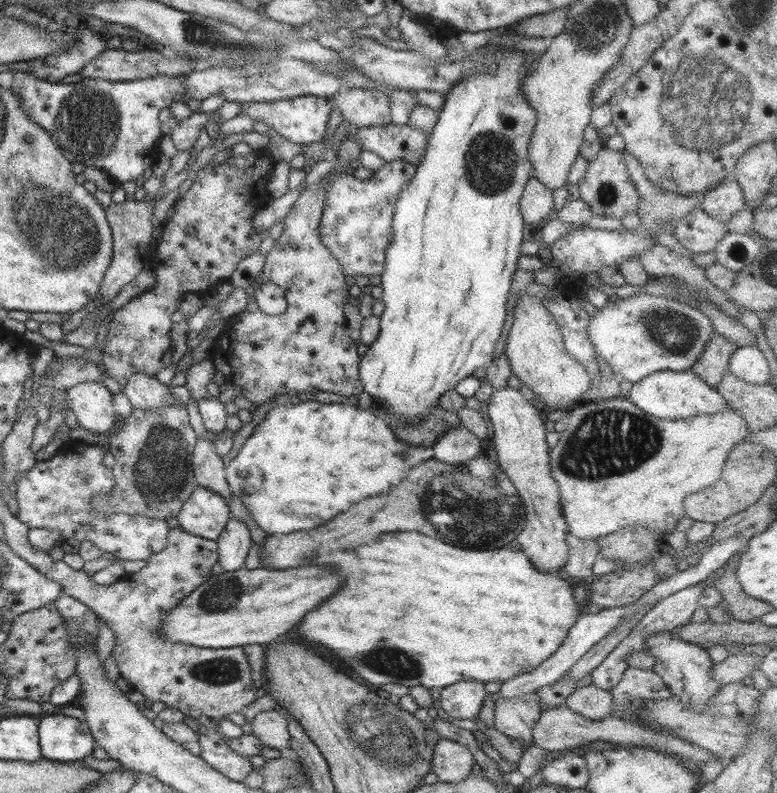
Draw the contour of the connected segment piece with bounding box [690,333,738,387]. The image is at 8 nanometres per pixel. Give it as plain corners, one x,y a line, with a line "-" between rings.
714,333
690,370
694,371
711,387
716,387
722,380
723,374
728,370
730,359
737,348
736,343

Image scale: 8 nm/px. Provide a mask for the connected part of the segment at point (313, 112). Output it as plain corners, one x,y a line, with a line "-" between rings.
316,96
293,97
288,100
258,103
242,103
242,113
248,115
252,121
262,121
280,136
296,144
310,144
323,140
326,134
326,125
330,119
332,108
327,98

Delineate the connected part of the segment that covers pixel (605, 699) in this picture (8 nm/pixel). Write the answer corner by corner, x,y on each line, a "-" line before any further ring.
594,683
576,688
564,701
572,712
597,721
608,717
613,709
611,691
598,688

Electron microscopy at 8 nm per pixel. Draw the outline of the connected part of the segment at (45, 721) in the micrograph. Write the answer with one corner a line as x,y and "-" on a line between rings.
62,713
39,718
39,743
43,758
74,763
91,757
95,738
84,721

